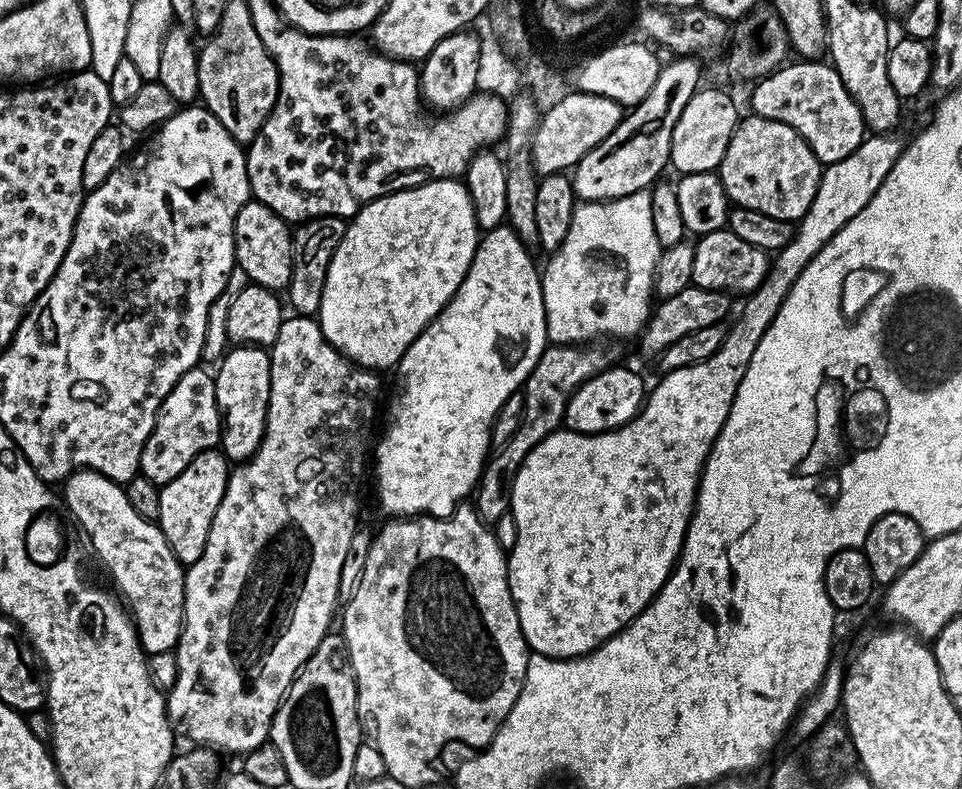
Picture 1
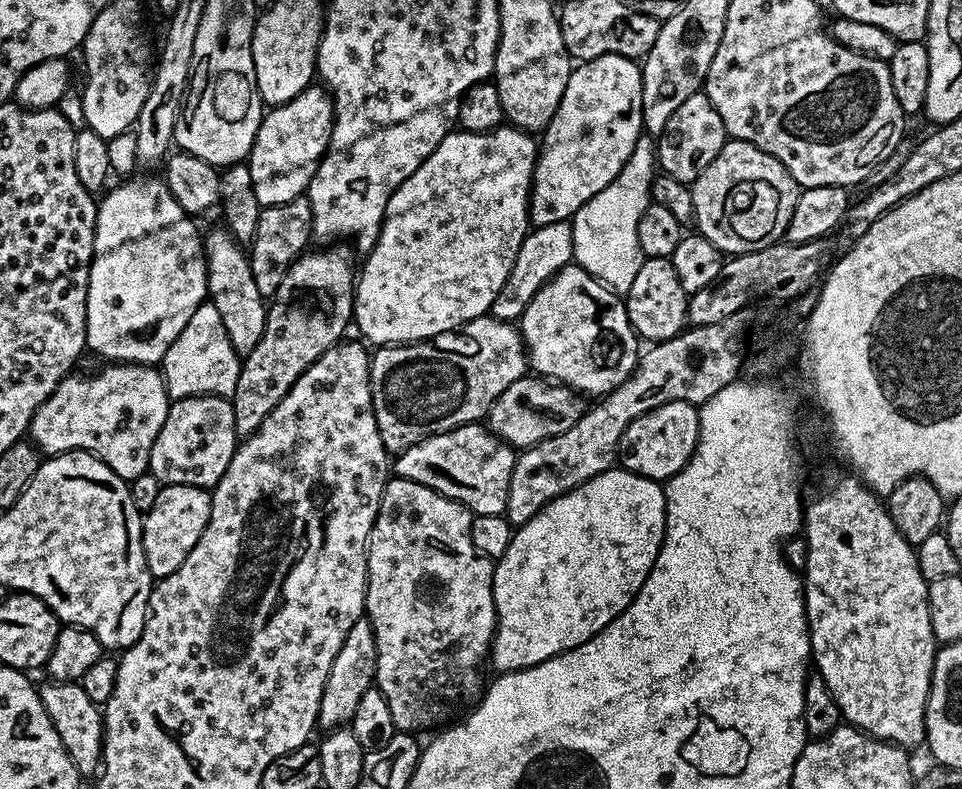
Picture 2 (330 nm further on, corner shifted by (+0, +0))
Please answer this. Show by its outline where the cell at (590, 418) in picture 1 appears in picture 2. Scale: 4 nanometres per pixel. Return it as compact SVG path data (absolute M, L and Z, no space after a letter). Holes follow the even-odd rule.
M675 400L658 406L630 422L620 439L619 467L657 482L667 482L686 466L700 441L700 414L695 404Z

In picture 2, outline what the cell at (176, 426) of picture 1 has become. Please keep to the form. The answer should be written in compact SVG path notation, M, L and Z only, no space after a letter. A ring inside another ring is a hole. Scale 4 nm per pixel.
M187 396L185 400L172 400L168 406L166 422L162 422L162 430L158 430L158 438L154 438L154 446L150 450L148 471L158 478L160 485L198 486L213 489L216 483L226 474L226 466L230 466L230 458L234 458L238 437L234 426L234 410L231 399L222 396Z

